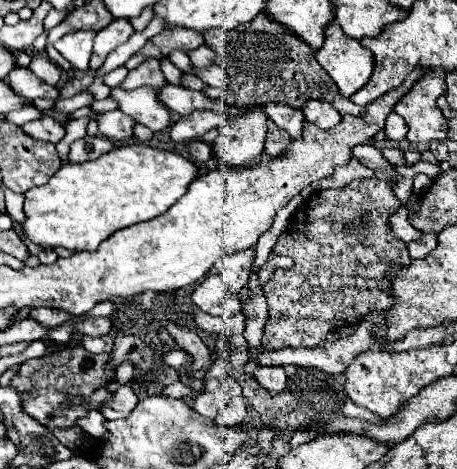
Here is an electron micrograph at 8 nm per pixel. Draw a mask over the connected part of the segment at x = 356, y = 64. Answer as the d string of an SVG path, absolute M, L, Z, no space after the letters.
M337 22L327 26L325 44L315 52L315 58L345 98L353 96L373 72L371 52L357 40L349 40Z

